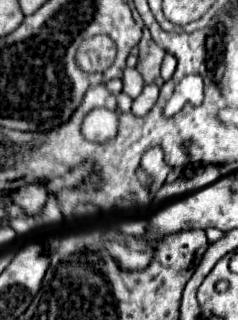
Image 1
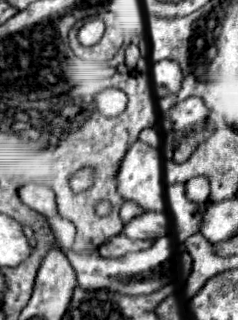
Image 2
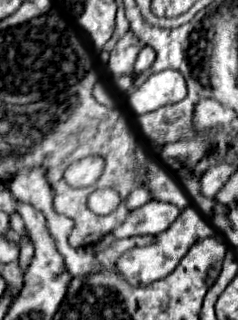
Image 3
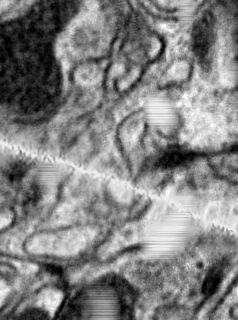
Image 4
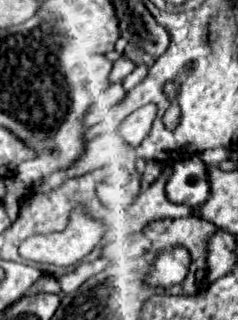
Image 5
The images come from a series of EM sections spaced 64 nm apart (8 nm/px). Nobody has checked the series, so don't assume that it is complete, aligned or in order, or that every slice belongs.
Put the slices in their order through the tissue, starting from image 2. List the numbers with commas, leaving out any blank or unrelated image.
2, 3, 1, 4, 5

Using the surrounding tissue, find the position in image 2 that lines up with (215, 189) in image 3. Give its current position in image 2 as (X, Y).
(209, 185)

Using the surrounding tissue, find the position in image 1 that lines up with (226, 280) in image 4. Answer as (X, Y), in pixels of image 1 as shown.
(211, 259)

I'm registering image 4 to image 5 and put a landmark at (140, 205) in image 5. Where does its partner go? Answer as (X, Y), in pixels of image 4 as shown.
(152, 212)

